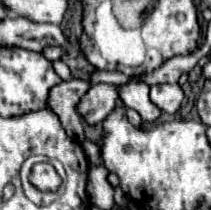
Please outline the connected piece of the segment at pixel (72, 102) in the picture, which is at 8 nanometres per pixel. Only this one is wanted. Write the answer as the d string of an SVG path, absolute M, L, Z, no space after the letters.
M62 80L60 84L52 86L48 92L48 108L58 114L62 120L62 126L70 138L76 138L76 142L84 142L84 128L80 118L76 116L76 102L82 98L82 94L90 88L84 80Z

